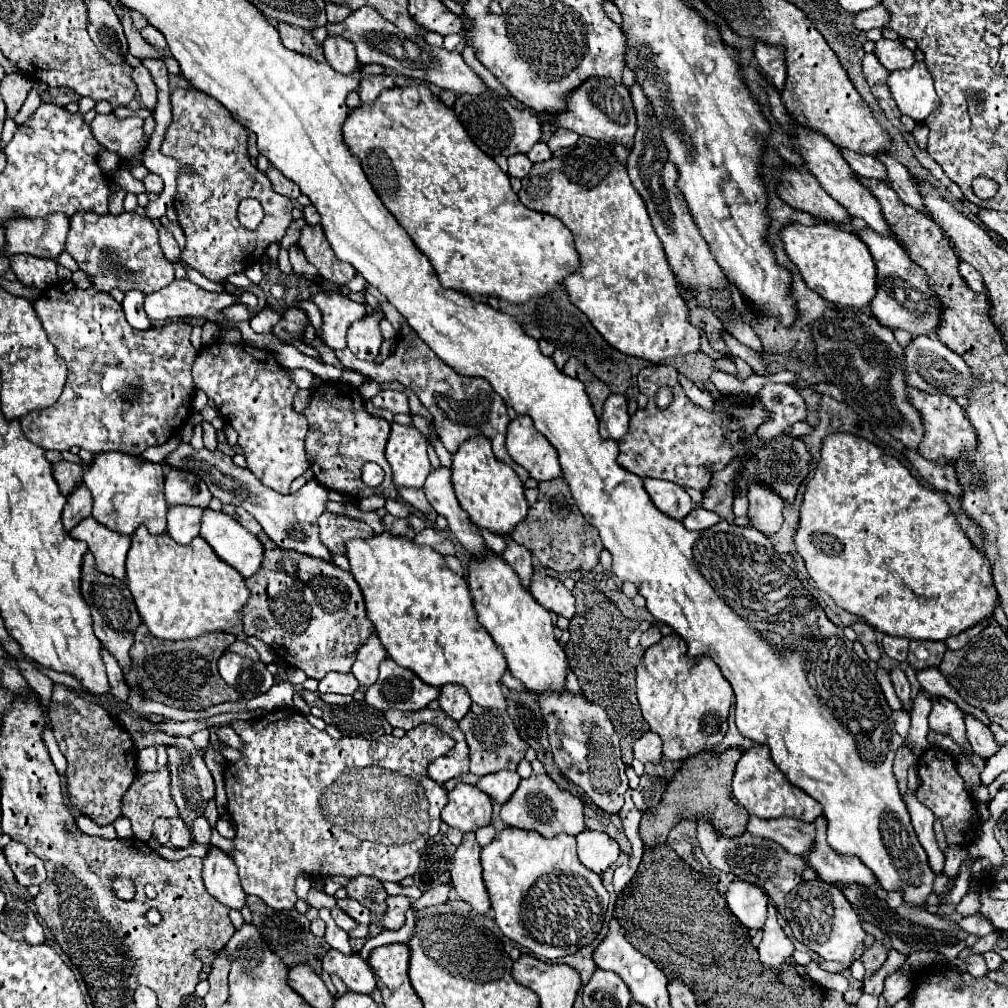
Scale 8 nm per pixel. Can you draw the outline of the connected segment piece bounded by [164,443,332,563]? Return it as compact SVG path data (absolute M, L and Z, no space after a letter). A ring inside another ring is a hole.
M180 443L166 459L164 463L168 463L170 467L176 469L188 469L192 473L196 473L202 481L206 481L206 485L210 487L210 491L214 493L214 497L218 497L222 503L234 503L244 507L266 531L266 535L284 549L292 549L292 551L300 551L304 555L310 557L318 557L324 561L332 563L332 553L330 549L320 541L320 533L318 533L318 523L316 519L320 517L320 513L324 513L324 503L328 501L328 489L324 485L320 485L318 481L308 481L300 491L292 493L292 495L282 495L276 493L274 489L268 489L266 485L260 485L260 481L256 477L252 477L250 469L242 469L238 465L232 463L232 459L228 455L224 455L222 451L194 451L188 443Z

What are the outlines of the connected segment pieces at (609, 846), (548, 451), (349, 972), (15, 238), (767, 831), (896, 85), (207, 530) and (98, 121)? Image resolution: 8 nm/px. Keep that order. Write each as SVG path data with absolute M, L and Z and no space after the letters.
M582 831L576 835L578 841L578 857L582 865L602 875L608 867L612 867L620 855L620 847L612 837L600 831Z
M518 415L510 421L506 449L510 457L536 481L548 481L562 475L556 449L534 429L528 415Z
M330 949L322 959L322 969L330 975L338 975L350 991L372 995L376 989L376 979L370 965L358 955L344 955L336 949Z
M52 213L44 219L10 219L6 225L6 255L28 253L58 261L68 237L70 219L64 213Z
M750 817L746 825L748 833L754 837L764 837L780 843L788 853L802 855L812 847L814 839L814 825L796 821L796 819L760 819Z
M916 61L912 69L892 71L888 85L898 109L904 115L910 115L916 123L922 123L940 107L940 97L936 95L932 75L922 61Z
M206 507L200 537L204 537L216 555L232 565L240 575L250 577L260 569L264 553L262 543L232 515Z
M112 113L96 115L94 121L90 123L98 143L102 143L108 151L116 151L122 159L136 155L138 149L146 145L142 125L144 125L142 117L118 119Z

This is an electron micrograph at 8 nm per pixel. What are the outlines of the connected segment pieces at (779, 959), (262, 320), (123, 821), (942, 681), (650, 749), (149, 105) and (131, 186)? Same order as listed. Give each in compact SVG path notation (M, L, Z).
M772 901L768 905L768 921L764 925L764 939L758 945L758 953L760 953L760 961L766 967L774 967L774 969L782 967L786 959L792 957L794 953L794 943L786 937L786 933L776 921L776 909Z
M264 307L250 319L250 327L256 333L272 333L272 327L278 323L278 319L282 319L282 315L284 311L274 311L270 307Z
M118 817L112 825L114 825L120 839L130 839L132 837L132 825L130 825L130 821L126 817Z
M926 667L922 671L918 671L918 681L922 685L922 689L928 691L930 697L946 697L950 701L954 701L962 711L972 711L972 707L964 701L964 697L960 697L960 693L956 693L956 689L952 689L946 681L946 677L940 673L938 667Z
M646 731L636 743L634 743L634 757L640 759L642 763L658 763L662 757L662 739L652 733Z
M136 67L134 69L134 81L136 81L136 85L138 85L138 91L140 91L140 99L142 99L142 103L144 103L144 107L152 113L152 109L156 107L156 85L154 85L154 81L152 81L152 77L150 77L150 73L148 73L148 69L146 67Z
M116 169L114 181L116 181L124 191L128 191L128 193L134 193L134 195L144 193L144 183L138 181L138 179L134 179L128 169Z

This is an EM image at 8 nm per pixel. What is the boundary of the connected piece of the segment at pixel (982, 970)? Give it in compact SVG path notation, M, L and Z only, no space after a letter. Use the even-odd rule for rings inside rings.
M972 955L972 957L966 959L966 963L968 963L968 973L972 973L974 977L984 977L989 972L982 955Z

